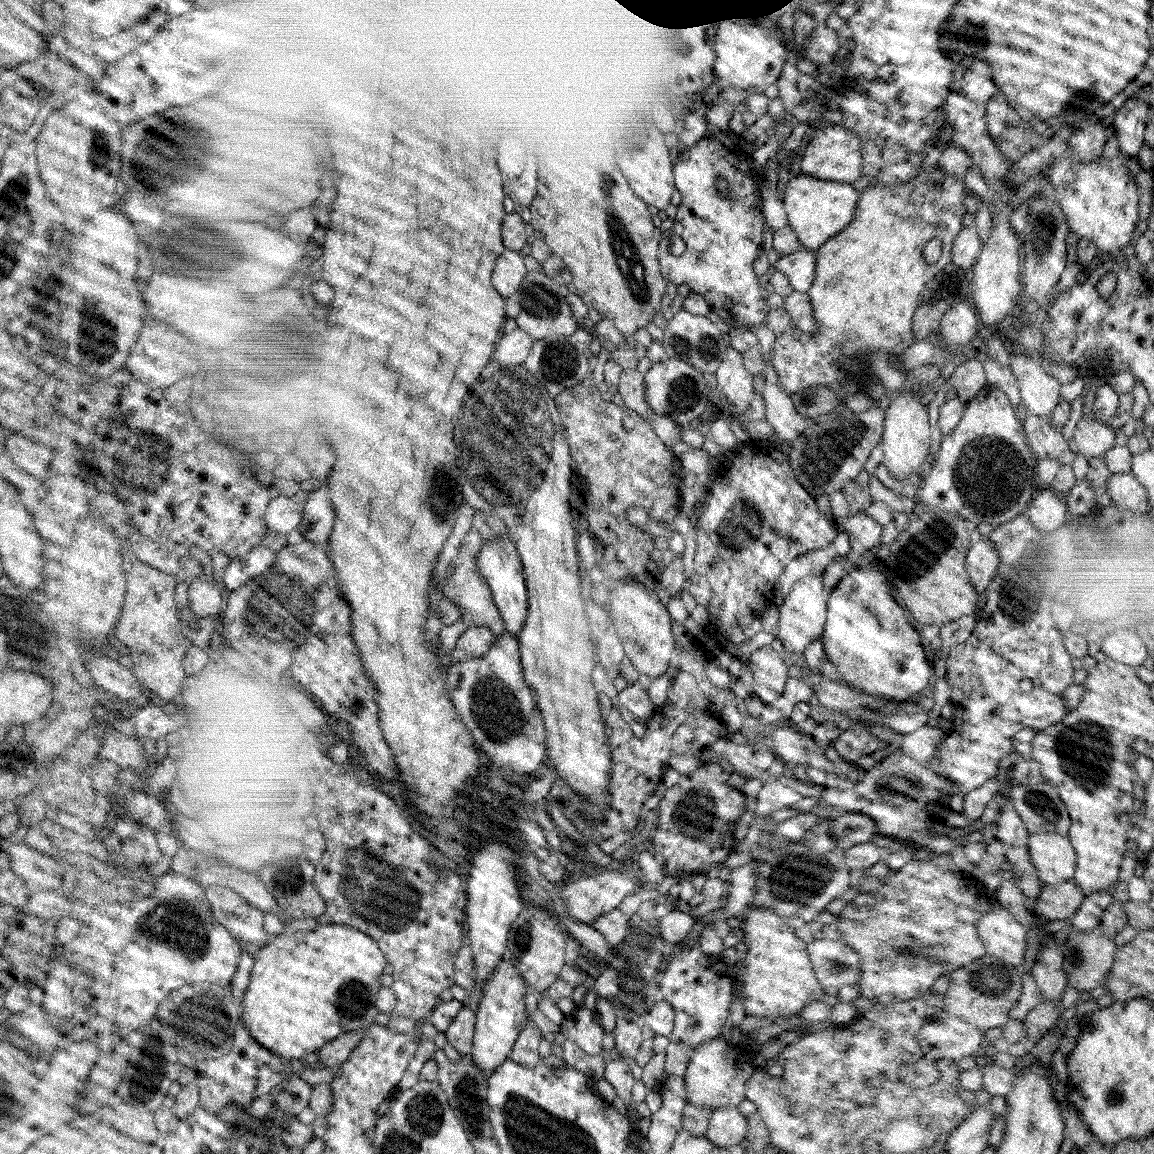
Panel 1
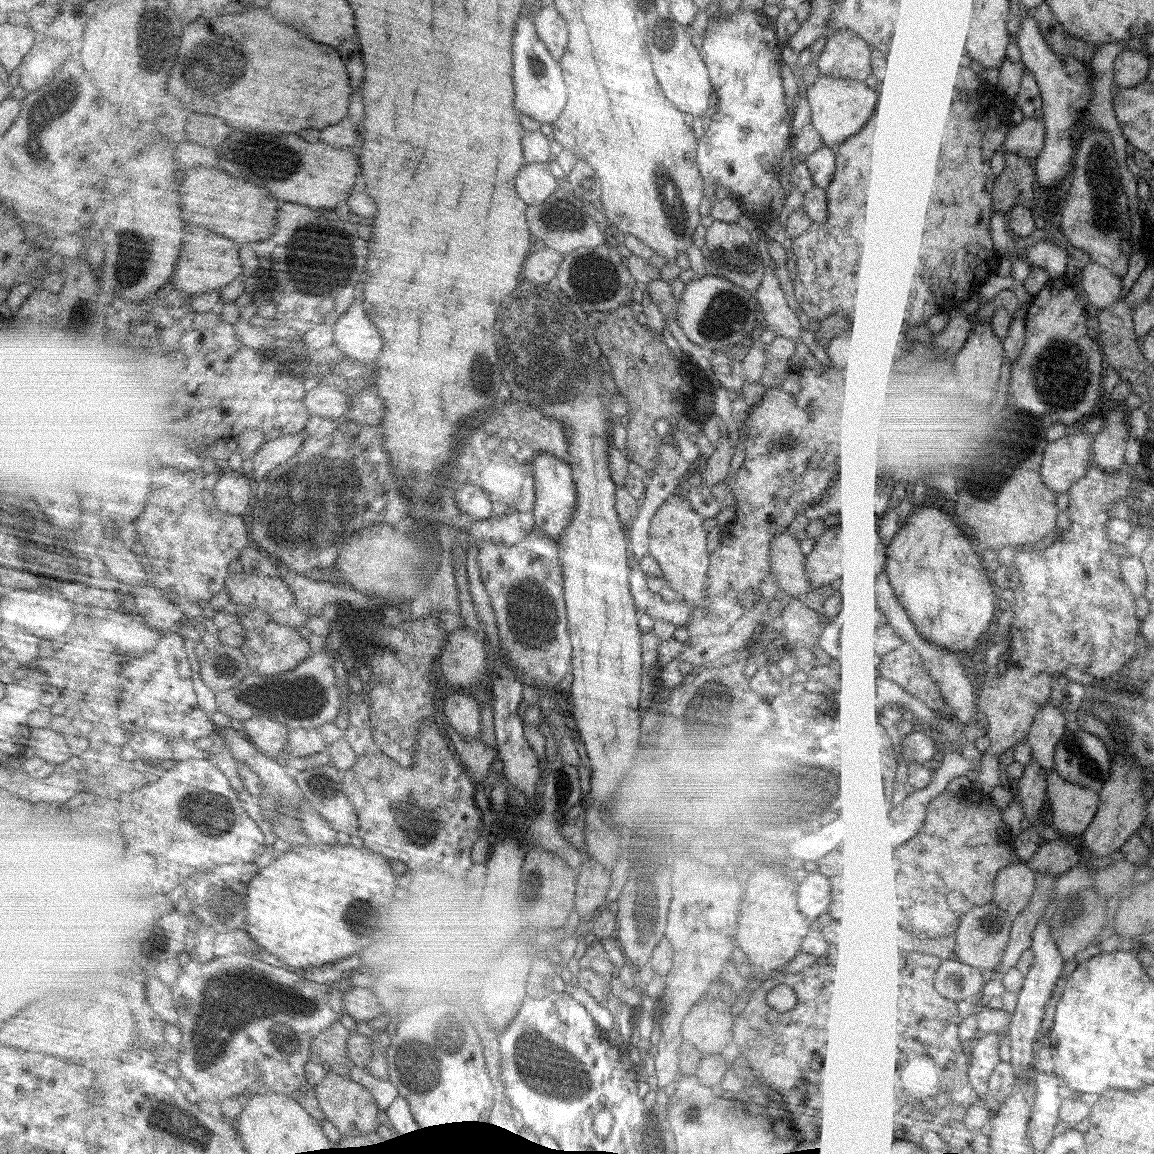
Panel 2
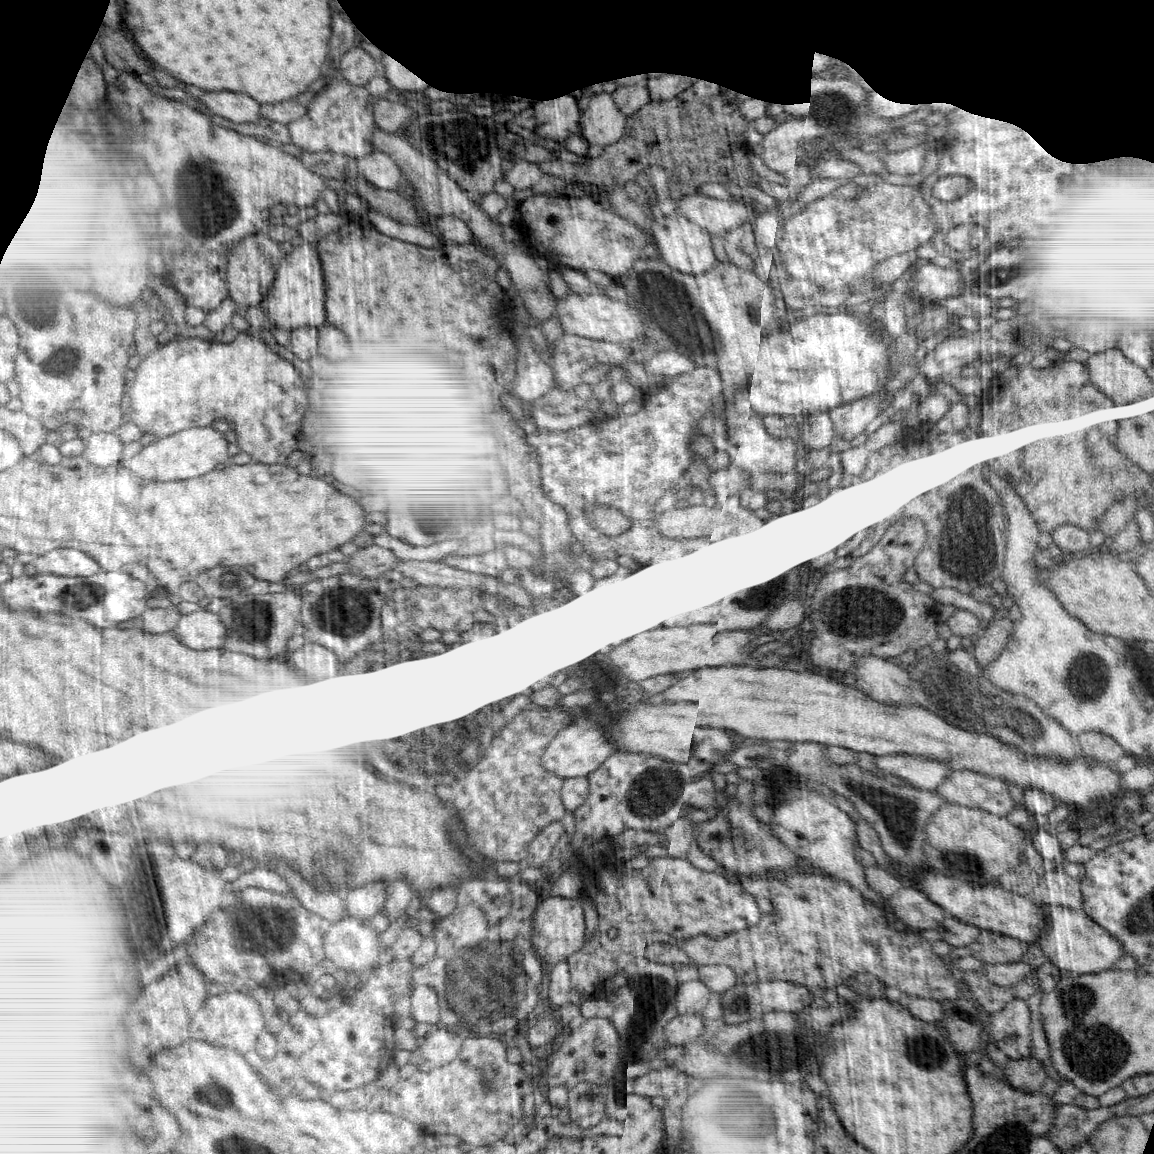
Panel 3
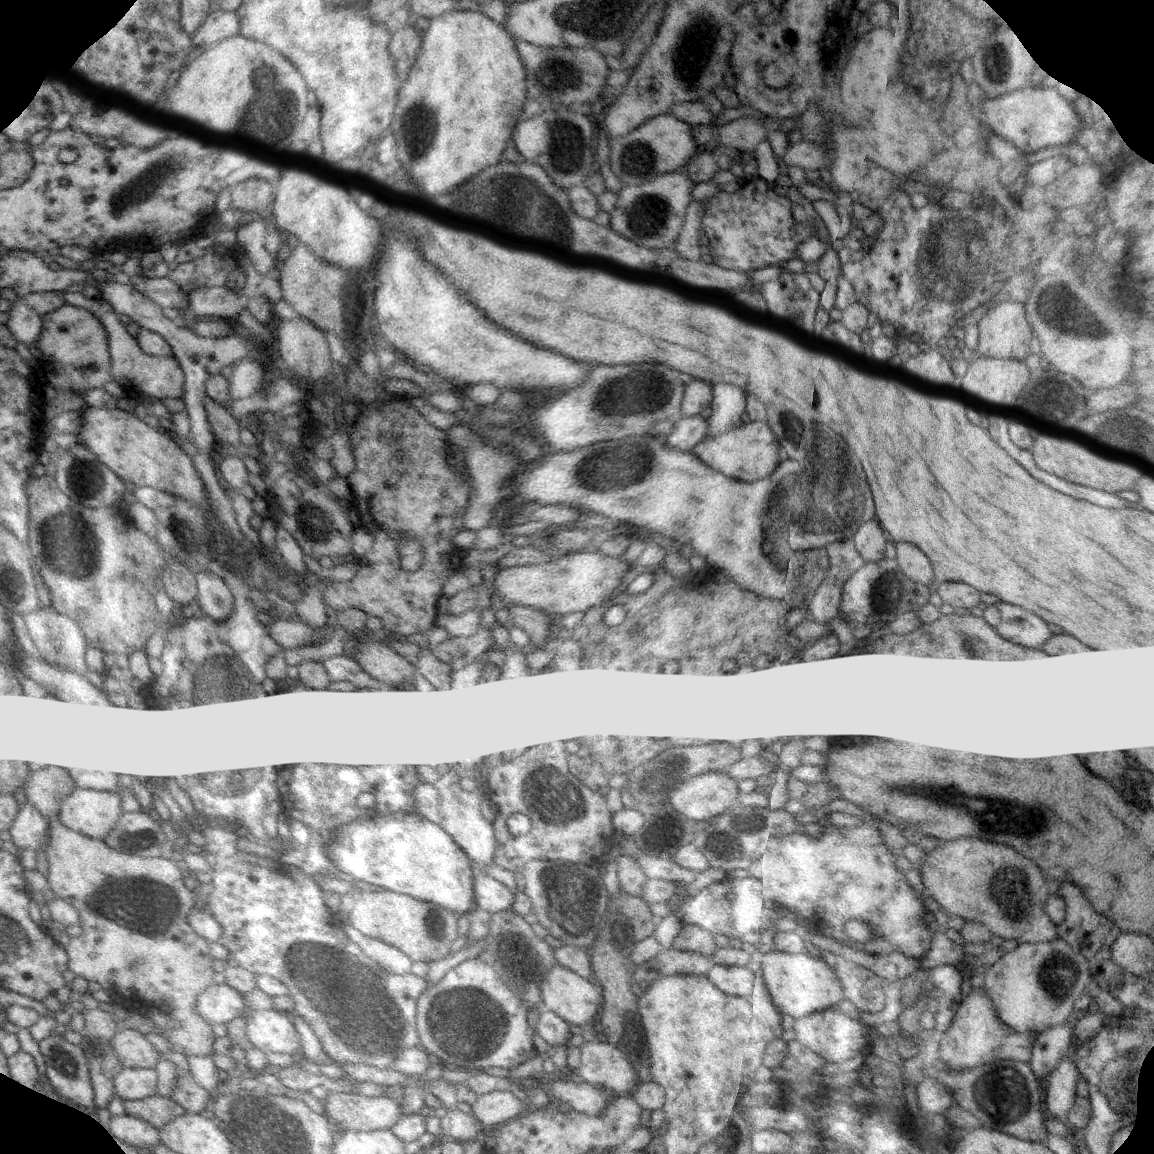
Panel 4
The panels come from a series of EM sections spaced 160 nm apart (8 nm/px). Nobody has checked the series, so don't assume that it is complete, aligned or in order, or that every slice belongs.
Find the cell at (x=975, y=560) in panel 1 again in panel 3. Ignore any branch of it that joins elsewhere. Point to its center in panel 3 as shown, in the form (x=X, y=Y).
(x=683, y=244)

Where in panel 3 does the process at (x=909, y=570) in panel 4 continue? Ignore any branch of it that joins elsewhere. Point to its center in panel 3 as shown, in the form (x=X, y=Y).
(x=200, y=629)

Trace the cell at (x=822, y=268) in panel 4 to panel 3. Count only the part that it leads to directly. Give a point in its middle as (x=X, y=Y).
(x=441, y=1046)

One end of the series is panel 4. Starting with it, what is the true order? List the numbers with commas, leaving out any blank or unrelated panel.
4, 1, 2, 3

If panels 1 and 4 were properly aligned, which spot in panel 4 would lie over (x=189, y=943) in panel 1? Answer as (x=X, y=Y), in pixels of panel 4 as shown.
(x=584, y=15)

